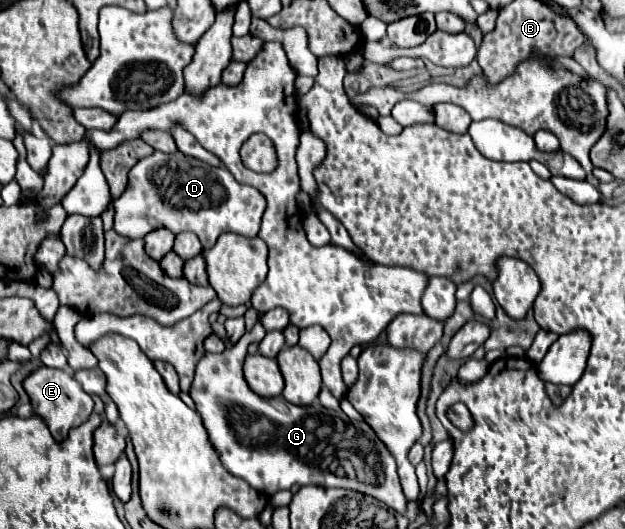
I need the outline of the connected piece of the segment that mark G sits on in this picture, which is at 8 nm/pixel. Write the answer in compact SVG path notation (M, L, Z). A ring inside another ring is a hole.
M257 321L249 333L245 333L235 345L227 347L223 353L205 353L195 371L195 381L191 385L189 395L197 405L197 411L209 433L209 441L221 459L221 465L235 477L245 479L253 489L257 489L267 497L271 497L281 489L291 489L293 485L311 483L311 485L323 485L323 487L353 489L383 501L385 505L389 505L399 513L405 513L407 499L399 485L395 459L387 451L385 443L373 433L373 429L365 421L351 421L345 415L333 417L325 413L325 407L317 401L311 405L293 405L285 399L279 399L279 401L265 399L251 391L251 387L243 377L243 361L247 355L247 347L251 343L259 343L263 337L265 337L265 329Z

